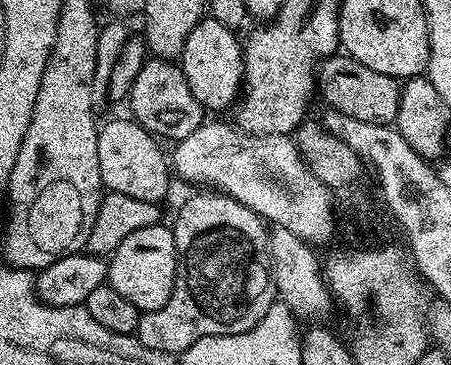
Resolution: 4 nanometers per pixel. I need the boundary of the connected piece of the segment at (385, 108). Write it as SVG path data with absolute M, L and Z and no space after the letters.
M333 54L320 61L316 87L319 95L324 95L325 105L329 109L350 115L361 122L391 125L398 114L401 81L386 74L378 74L378 70L362 66L362 62L347 54Z

